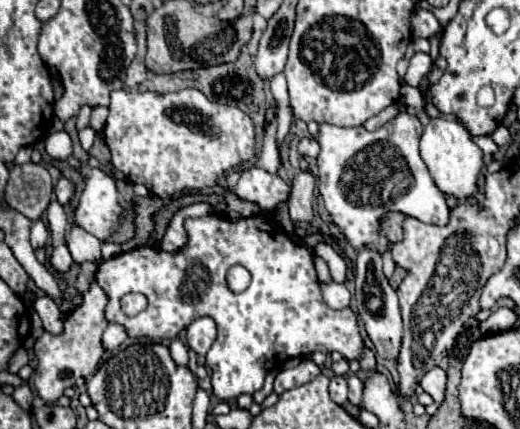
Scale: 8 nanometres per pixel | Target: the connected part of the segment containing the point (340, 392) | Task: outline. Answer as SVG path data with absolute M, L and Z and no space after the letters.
M334 376L330 380L330 398L340 406L346 404L346 400L348 400L348 384L346 384L344 376Z

